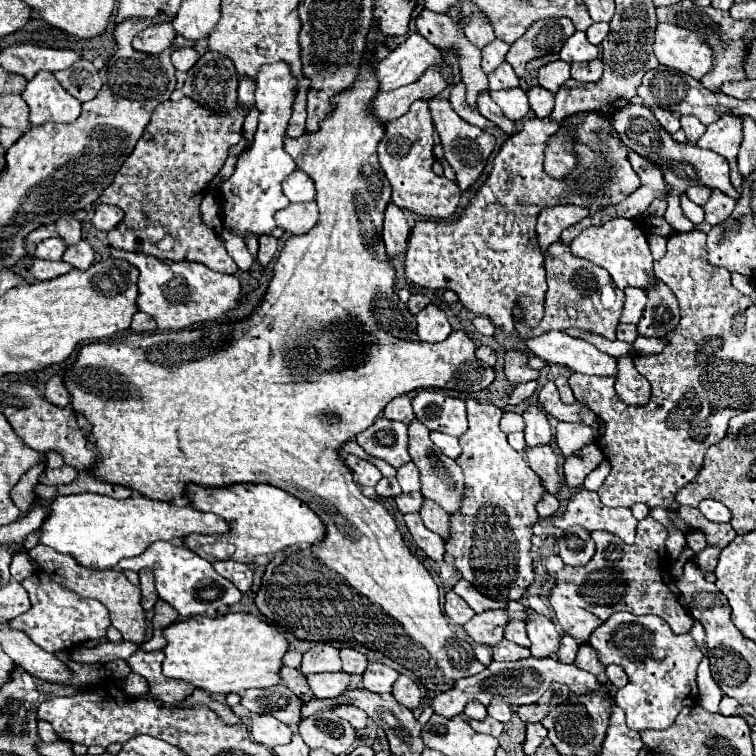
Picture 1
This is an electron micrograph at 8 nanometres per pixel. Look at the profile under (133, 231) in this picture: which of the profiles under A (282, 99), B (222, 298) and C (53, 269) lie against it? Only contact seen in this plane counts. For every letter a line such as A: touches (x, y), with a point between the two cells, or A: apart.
A: touches (227, 251)
B: touches (174, 260)
C: apart

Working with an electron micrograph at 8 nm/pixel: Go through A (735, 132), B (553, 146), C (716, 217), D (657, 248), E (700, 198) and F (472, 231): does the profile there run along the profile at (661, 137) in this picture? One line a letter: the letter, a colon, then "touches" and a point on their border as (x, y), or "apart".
A: touches (723, 158)
B: apart
C: touches (724, 193)
D: touches (657, 234)
E: touches (699, 184)
F: touches (617, 134)

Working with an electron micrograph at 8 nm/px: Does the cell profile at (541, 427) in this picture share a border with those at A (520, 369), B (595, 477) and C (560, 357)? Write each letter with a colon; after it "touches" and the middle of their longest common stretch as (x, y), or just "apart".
A: apart
B: apart
C: apart

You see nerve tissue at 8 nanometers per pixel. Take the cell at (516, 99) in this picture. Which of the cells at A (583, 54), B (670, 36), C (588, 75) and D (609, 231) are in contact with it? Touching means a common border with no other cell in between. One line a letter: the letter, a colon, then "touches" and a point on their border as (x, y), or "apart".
A: apart
B: apart
C: apart
D: apart

